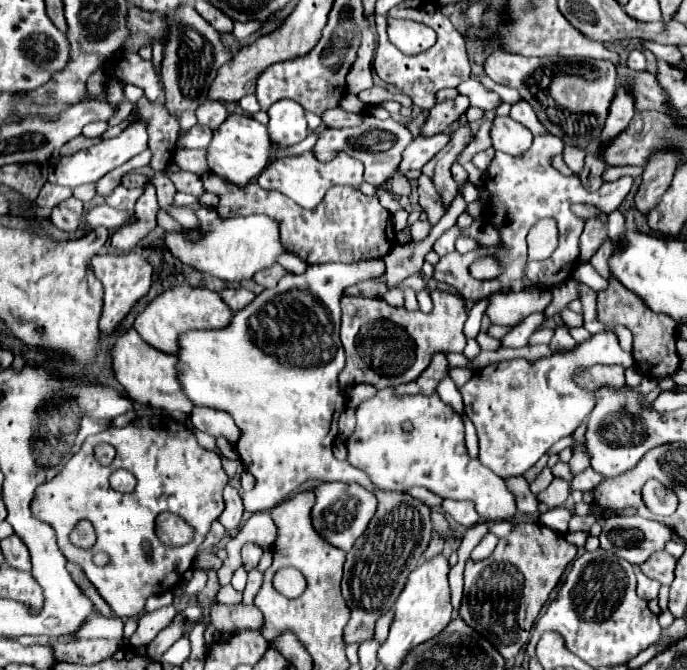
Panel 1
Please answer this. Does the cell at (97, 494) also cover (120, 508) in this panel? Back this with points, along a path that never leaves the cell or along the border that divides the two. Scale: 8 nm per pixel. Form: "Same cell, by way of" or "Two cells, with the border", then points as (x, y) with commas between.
Same cell, by way of (113, 504)

